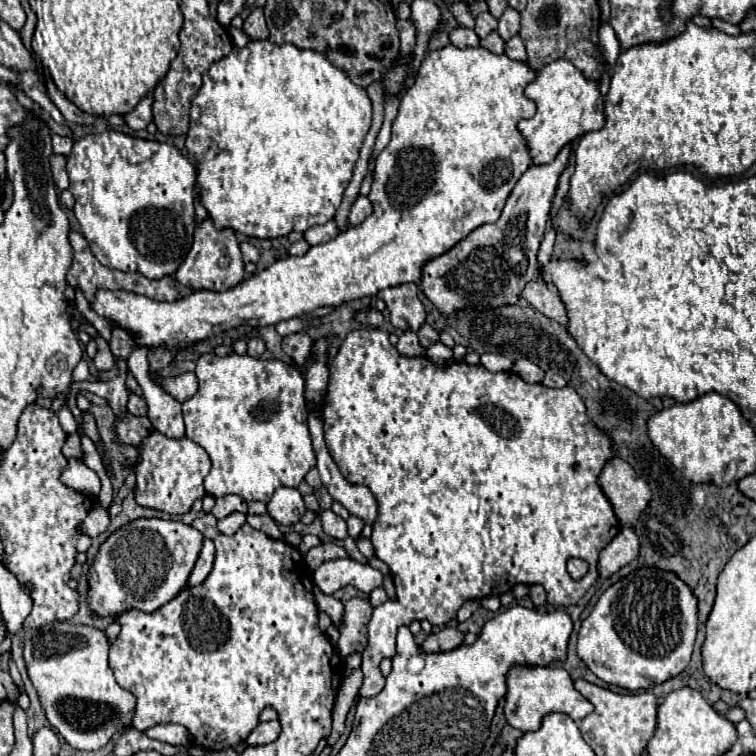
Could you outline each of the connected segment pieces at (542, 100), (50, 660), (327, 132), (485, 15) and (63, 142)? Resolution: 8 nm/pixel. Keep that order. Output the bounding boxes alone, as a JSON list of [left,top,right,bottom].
[[517,60,605,164],[23,622,135,750],[185,40,371,238],[475,12,497,38],[53,134,73,156]]

